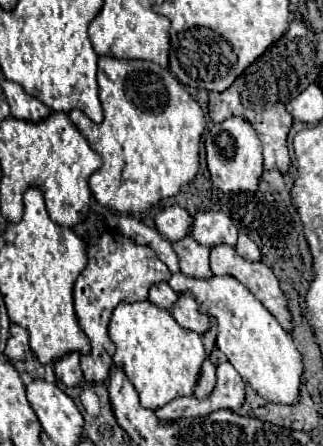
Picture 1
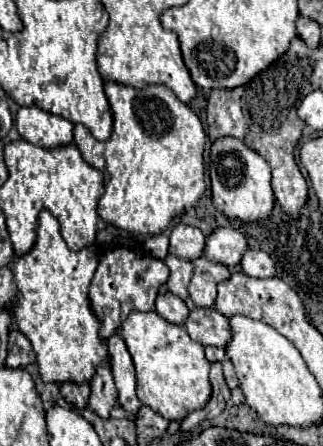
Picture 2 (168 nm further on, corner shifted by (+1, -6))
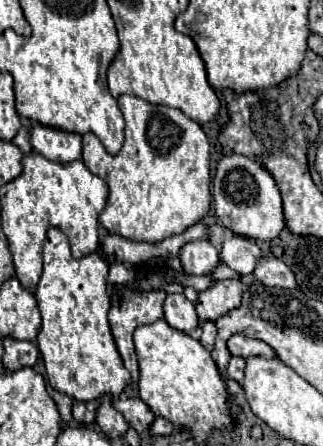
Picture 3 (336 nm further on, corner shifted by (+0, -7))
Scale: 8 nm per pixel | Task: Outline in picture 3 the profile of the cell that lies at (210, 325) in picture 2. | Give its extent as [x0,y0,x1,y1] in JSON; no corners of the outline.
[227,334,273,356]

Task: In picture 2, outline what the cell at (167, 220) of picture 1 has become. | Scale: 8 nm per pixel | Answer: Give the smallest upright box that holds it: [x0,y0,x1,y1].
[170,225,206,261]

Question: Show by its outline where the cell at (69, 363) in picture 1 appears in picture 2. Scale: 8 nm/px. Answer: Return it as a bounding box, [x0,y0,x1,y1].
[60,383,90,409]

